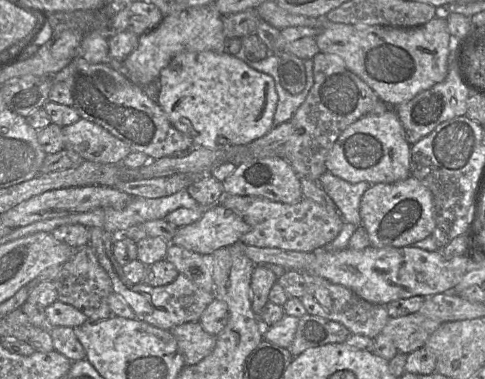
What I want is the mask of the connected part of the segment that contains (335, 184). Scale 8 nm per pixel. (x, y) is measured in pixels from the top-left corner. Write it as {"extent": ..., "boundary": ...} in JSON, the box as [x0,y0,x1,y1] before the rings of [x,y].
{"extent":[318,171,370,226],"boundary":[[[326,171],[318,184],[334,201],[337,210],[346,223],[361,226],[360,202],[365,191],[370,187],[367,182],[351,184]]]}

